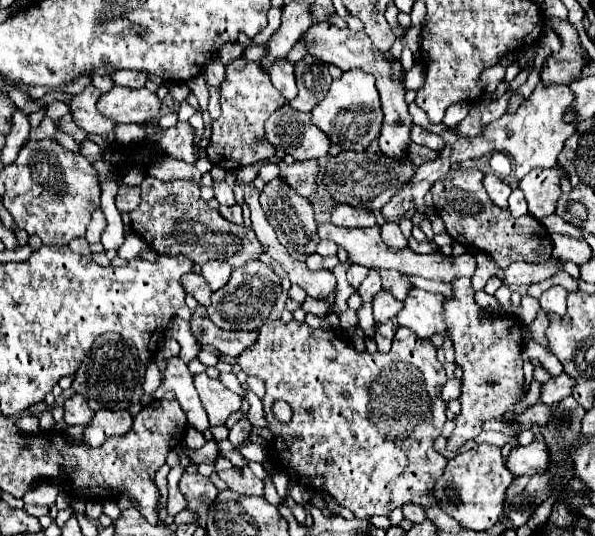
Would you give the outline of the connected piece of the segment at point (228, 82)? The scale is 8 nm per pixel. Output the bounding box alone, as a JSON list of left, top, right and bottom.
[207,56,287,168]

